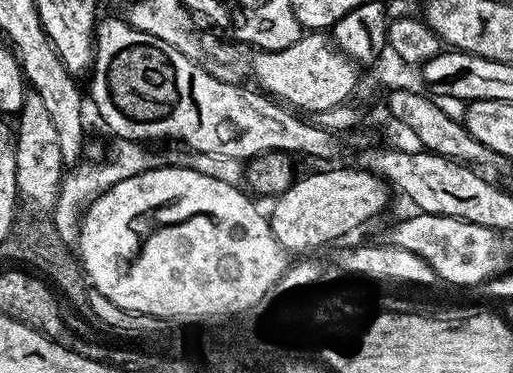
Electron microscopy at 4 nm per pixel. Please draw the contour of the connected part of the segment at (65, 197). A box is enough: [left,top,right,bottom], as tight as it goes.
[51,138,155,244]

